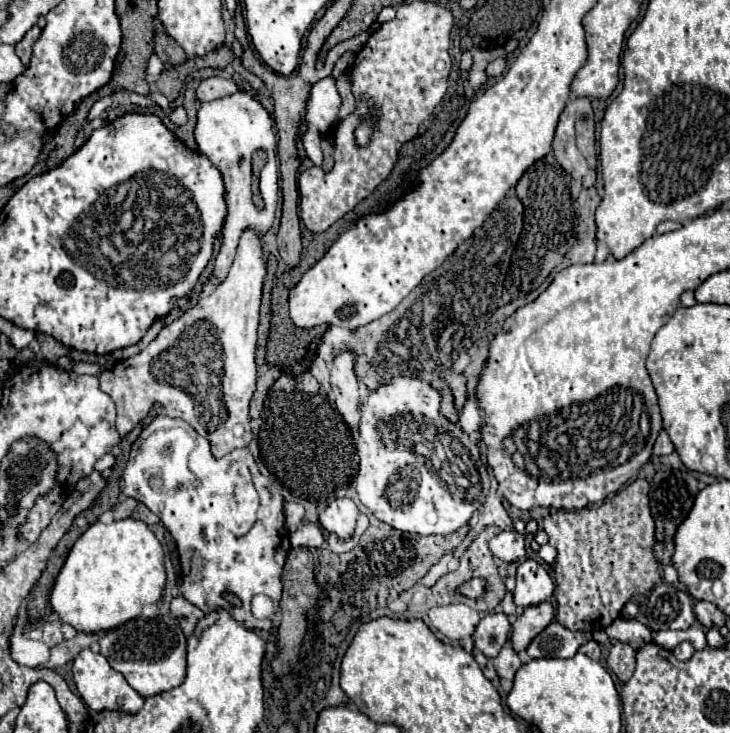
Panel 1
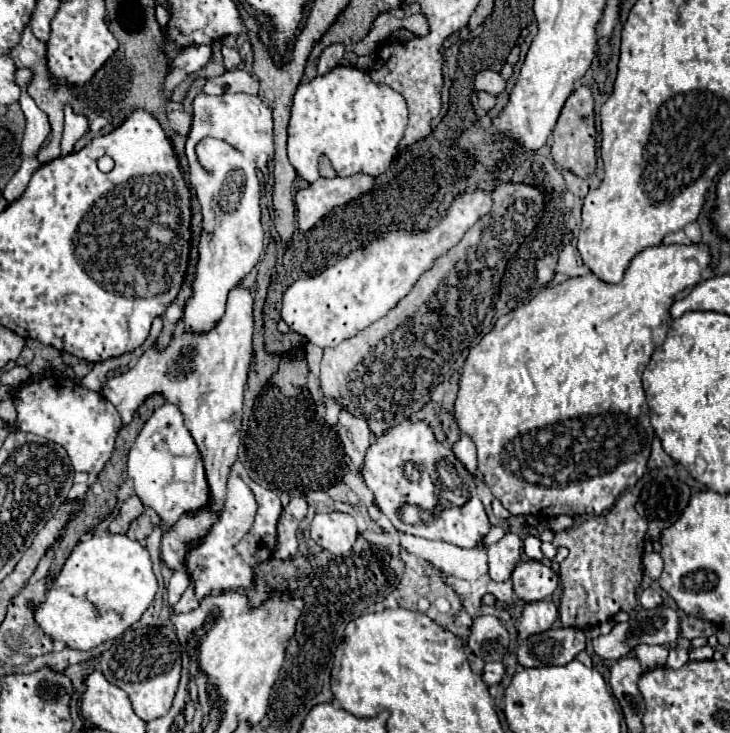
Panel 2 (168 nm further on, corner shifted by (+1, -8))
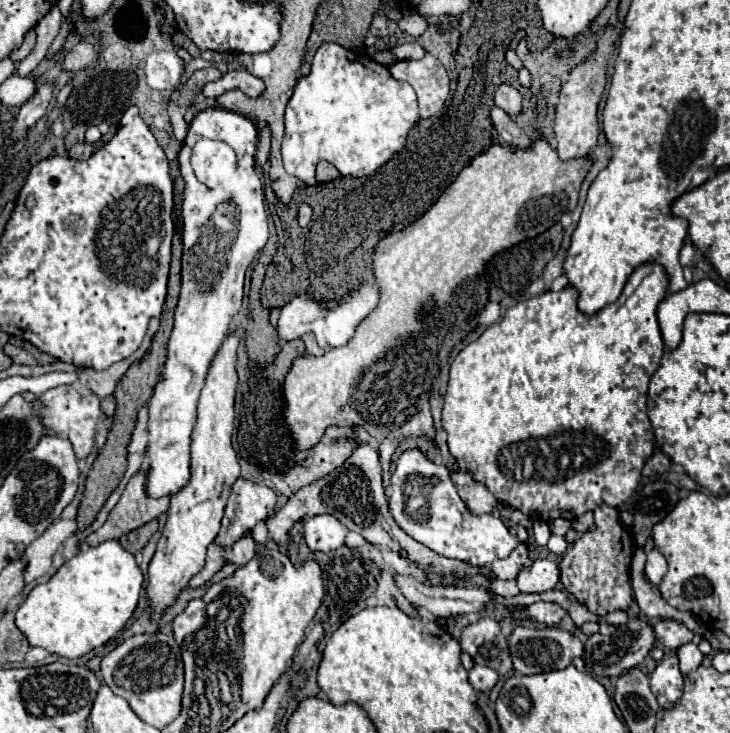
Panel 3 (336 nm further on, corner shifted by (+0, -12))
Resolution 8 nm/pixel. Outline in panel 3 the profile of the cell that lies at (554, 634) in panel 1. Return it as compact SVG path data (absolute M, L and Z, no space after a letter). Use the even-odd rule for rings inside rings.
M515 626L513 634L509 636L509 650L511 650L511 662L517 674L539 674L539 672L551 672L561 670L571 664L575 656L583 654L583 644L577 636L549 626Z

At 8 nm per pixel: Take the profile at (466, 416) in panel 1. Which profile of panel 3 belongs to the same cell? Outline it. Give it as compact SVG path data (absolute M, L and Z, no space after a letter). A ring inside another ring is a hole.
M459 470L453 474L451 480L453 480L461 500L467 504L469 512L475 512L479 516L479 514L491 514L497 510L495 496L483 484L475 482L469 472Z

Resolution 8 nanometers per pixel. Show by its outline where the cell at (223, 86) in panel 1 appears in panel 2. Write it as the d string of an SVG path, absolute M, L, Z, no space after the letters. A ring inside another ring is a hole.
M230 70L222 76L210 78L202 90L204 94L258 94L258 80L244 70Z

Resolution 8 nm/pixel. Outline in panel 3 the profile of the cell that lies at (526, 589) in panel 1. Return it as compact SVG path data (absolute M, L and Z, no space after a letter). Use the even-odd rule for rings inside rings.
M535 560L531 566L523 568L517 576L521 592L547 592L559 582L559 568L551 560Z

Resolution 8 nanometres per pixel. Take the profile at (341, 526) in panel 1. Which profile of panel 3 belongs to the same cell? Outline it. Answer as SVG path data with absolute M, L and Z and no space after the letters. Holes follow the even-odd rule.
M321 514L321 516L311 516L305 526L303 526L303 536L305 542L311 550L319 552L333 552L345 544L347 528L333 518L331 514Z

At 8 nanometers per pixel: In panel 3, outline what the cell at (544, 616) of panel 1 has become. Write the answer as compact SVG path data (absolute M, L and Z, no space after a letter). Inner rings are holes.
M535 602L531 606L527 606L527 612L529 612L529 618L533 622L539 622L539 624L559 624L561 618L567 614L559 604L555 602Z

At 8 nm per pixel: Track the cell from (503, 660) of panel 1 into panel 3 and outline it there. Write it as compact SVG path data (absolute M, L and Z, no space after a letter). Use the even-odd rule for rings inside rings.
M473 666L469 670L469 684L475 692L491 692L491 688L497 684L497 672L487 666Z

